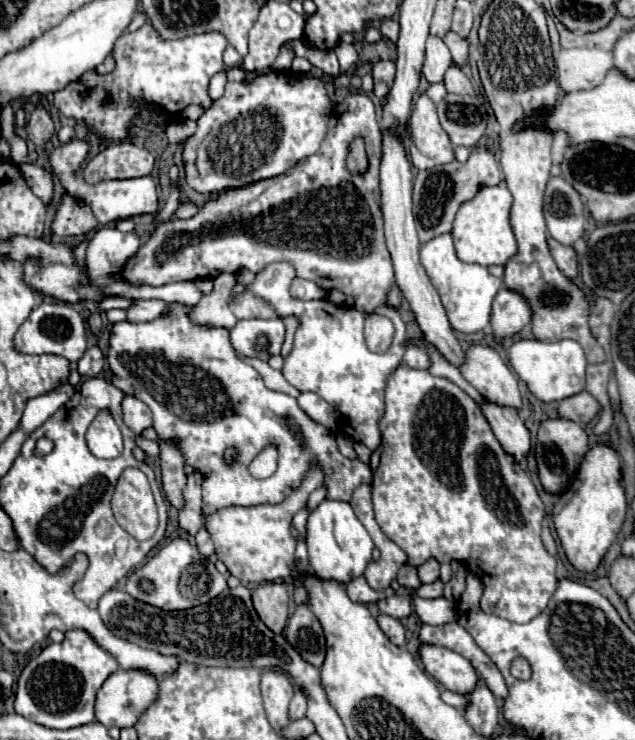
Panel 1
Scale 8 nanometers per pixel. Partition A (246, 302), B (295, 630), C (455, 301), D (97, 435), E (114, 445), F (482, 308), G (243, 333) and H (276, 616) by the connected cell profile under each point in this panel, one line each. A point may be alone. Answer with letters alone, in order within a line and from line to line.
A
B
C F
D E
G
H

